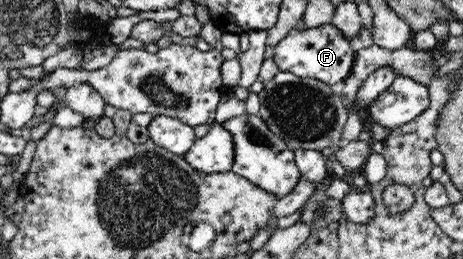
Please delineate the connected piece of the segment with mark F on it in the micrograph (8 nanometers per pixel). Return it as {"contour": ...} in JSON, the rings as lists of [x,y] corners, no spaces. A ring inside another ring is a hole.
{"contour":[[[332,24],[305,30],[293,28],[275,45],[274,60],[282,72],[291,72],[299,78],[315,78],[327,85],[337,84],[347,78],[356,58],[349,41]]]}

